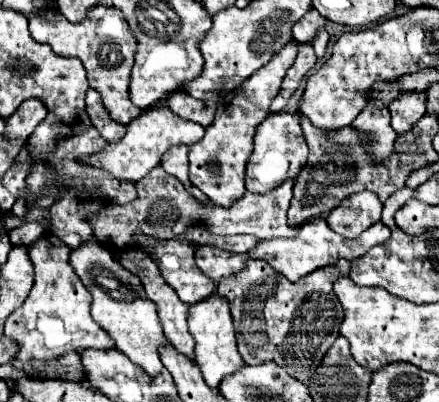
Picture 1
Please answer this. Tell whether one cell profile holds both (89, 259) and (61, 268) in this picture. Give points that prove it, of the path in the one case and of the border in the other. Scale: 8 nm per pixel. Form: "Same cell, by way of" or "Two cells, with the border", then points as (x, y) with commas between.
Two cells, with the border (72, 249), (70, 264), (72, 264), (76, 274), (78, 274), (80, 280), (82, 280), (93, 296), (91, 303), (92, 318), (112, 336)

